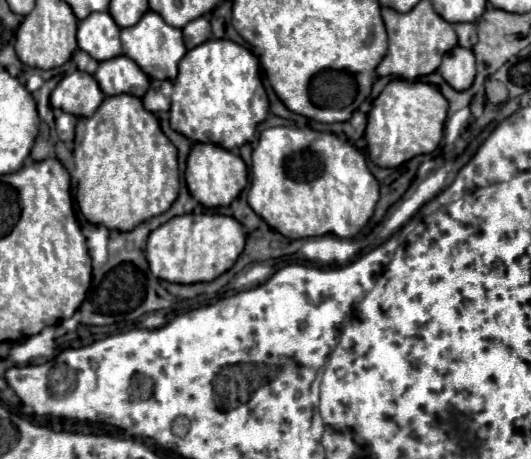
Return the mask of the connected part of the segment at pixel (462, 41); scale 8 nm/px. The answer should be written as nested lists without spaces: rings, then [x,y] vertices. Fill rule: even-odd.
[[[454,24],[454,30],[458,34],[458,44],[464,48],[472,48],[478,42],[476,36],[476,24]]]

